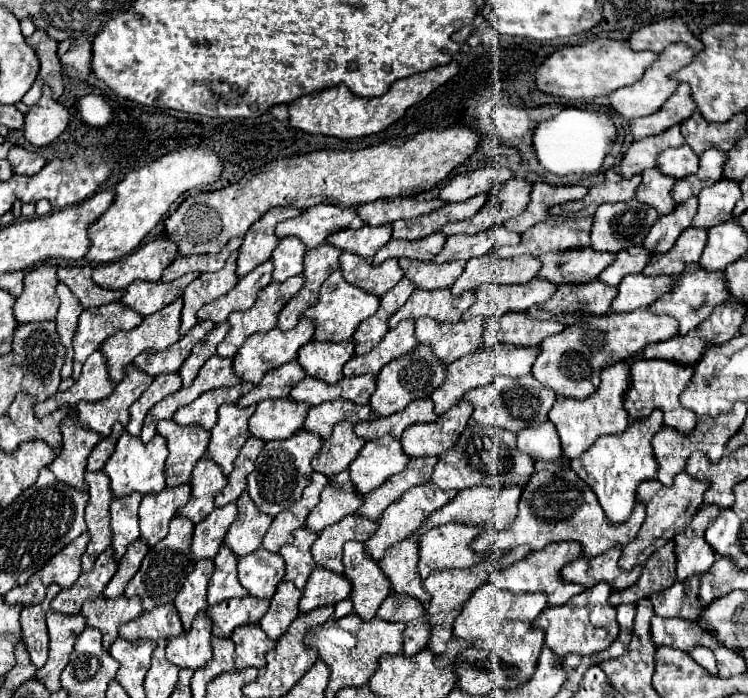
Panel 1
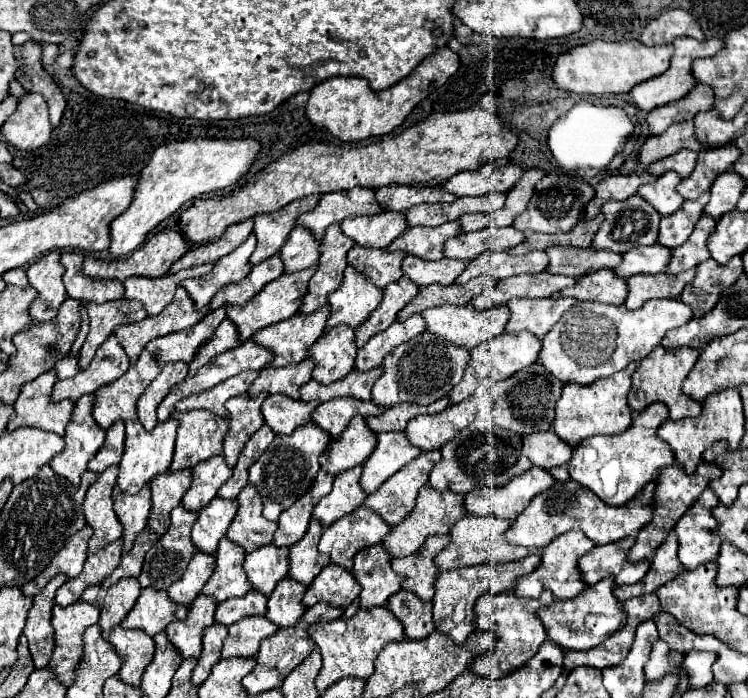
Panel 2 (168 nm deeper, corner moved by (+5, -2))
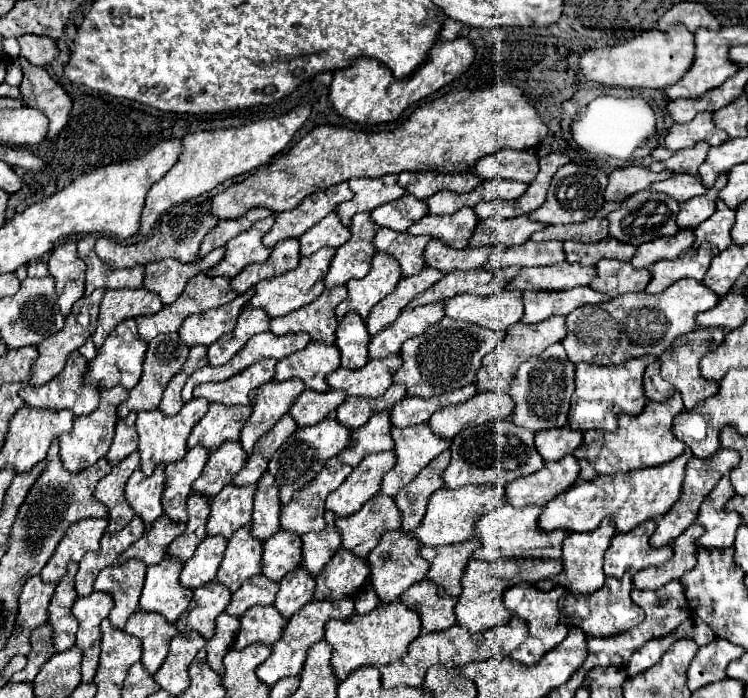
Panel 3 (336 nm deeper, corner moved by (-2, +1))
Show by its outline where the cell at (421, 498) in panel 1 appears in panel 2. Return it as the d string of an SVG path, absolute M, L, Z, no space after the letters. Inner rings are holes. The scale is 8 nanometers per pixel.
M425 485L417 495L415 511L403 523L393 527L381 543L391 553L391 557L407 557L407 555L415 553L425 543L427 537L447 535L451 529L451 523L457 523L459 519L463 519L467 515L469 513L465 509L465 495L455 495L451 491L435 491L431 485Z

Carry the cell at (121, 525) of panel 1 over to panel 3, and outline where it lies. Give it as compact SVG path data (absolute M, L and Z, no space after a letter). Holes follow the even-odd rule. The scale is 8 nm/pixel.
M160 464L152 476L144 476L140 470L134 470L126 482L124 496L136 516L142 518L144 526L150 528L154 520L162 516L162 496L164 488L164 466Z

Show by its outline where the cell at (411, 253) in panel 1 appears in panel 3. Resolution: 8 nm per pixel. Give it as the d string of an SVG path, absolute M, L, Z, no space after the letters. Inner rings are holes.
M462 208L452 216L424 216L414 226L408 228L408 234L418 236L426 234L430 238L446 242L450 248L462 250L468 246L468 240L478 224L478 218L472 208Z

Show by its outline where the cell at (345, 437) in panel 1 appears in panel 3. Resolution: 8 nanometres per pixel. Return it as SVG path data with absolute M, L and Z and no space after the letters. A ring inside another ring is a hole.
M386 410L376 412L364 426L352 430L350 444L342 454L338 454L338 458L348 466L358 466L360 460L372 452L392 450L394 442L390 436L390 428L390 414Z

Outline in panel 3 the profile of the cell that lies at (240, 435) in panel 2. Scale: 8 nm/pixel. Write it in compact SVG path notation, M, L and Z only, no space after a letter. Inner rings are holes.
M292 378L284 382L270 380L260 388L256 388L254 392L250 392L250 398L254 402L252 414L240 432L240 444L248 456L252 454L254 442L260 436L264 436L288 412L290 404L302 390L304 390L304 384Z

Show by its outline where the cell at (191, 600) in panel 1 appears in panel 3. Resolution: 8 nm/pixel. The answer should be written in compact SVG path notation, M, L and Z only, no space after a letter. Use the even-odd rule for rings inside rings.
M208 536L198 544L194 556L184 564L180 574L180 584L184 588L196 590L198 586L204 586L216 578L218 566L222 562L226 550L224 536Z

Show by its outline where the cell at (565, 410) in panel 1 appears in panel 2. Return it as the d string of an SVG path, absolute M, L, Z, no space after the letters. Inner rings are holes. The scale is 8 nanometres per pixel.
M627 365L623 371L617 371L611 377L597 379L589 385L579 383L565 383L563 395L555 407L557 417L553 423L553 431L571 443L573 447L589 437L589 435L617 435L623 433L631 425L631 407L627 405L627 393L631 389L631 375L635 365Z

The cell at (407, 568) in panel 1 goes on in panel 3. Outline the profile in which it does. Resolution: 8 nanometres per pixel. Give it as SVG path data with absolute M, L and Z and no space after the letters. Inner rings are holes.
M470 538L460 544L444 544L436 548L420 548L420 556L430 562L430 570L426 580L434 582L446 596L460 596L460 578L464 568L478 548L478 540Z

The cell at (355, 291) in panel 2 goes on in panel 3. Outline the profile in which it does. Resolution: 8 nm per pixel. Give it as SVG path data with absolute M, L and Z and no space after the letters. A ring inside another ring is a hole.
M374 254L370 272L360 280L350 280L346 284L348 298L338 304L336 318L344 318L348 312L358 312L362 320L368 318L374 304L388 296L400 282L400 266L386 254Z

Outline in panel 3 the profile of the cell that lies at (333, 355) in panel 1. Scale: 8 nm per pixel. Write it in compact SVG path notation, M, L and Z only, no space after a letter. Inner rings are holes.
M348 312L336 330L336 346L340 350L340 366L348 370L358 370L368 362L368 340L364 320L356 312Z

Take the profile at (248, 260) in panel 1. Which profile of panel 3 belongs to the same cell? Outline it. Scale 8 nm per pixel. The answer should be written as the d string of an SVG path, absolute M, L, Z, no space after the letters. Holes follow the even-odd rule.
M348 182L318 190L304 198L294 210L276 214L274 226L264 234L262 242L266 248L274 248L280 240L288 238L300 238L308 228L312 228L316 222L320 222L324 216L334 212L334 208L340 202L346 202L352 198L352 192L348 188Z

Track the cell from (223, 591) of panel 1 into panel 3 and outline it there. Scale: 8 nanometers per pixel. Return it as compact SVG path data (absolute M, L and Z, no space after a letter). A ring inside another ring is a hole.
M242 526L228 540L216 580L230 588L230 592L236 592L240 584L260 574L262 570L260 560L262 560L262 542L252 538L248 526Z

